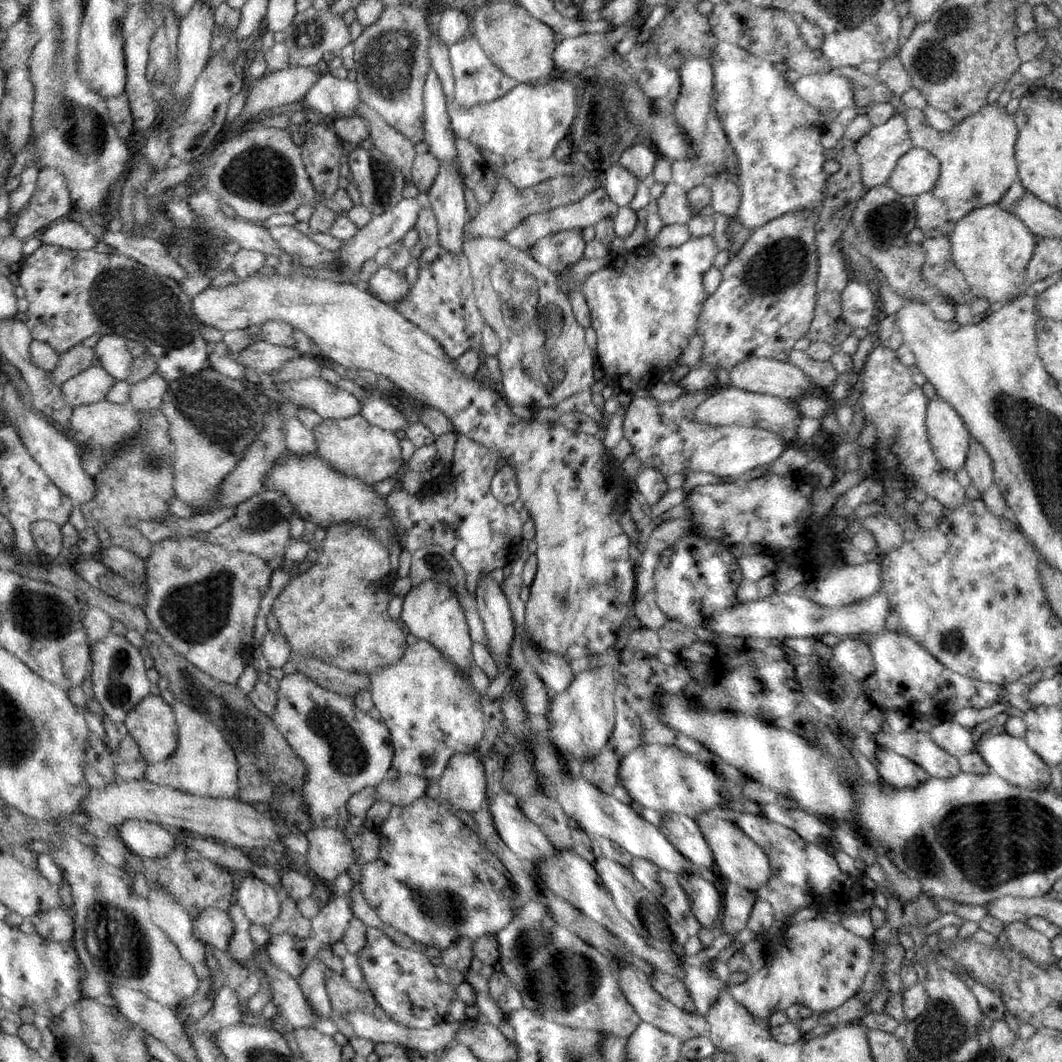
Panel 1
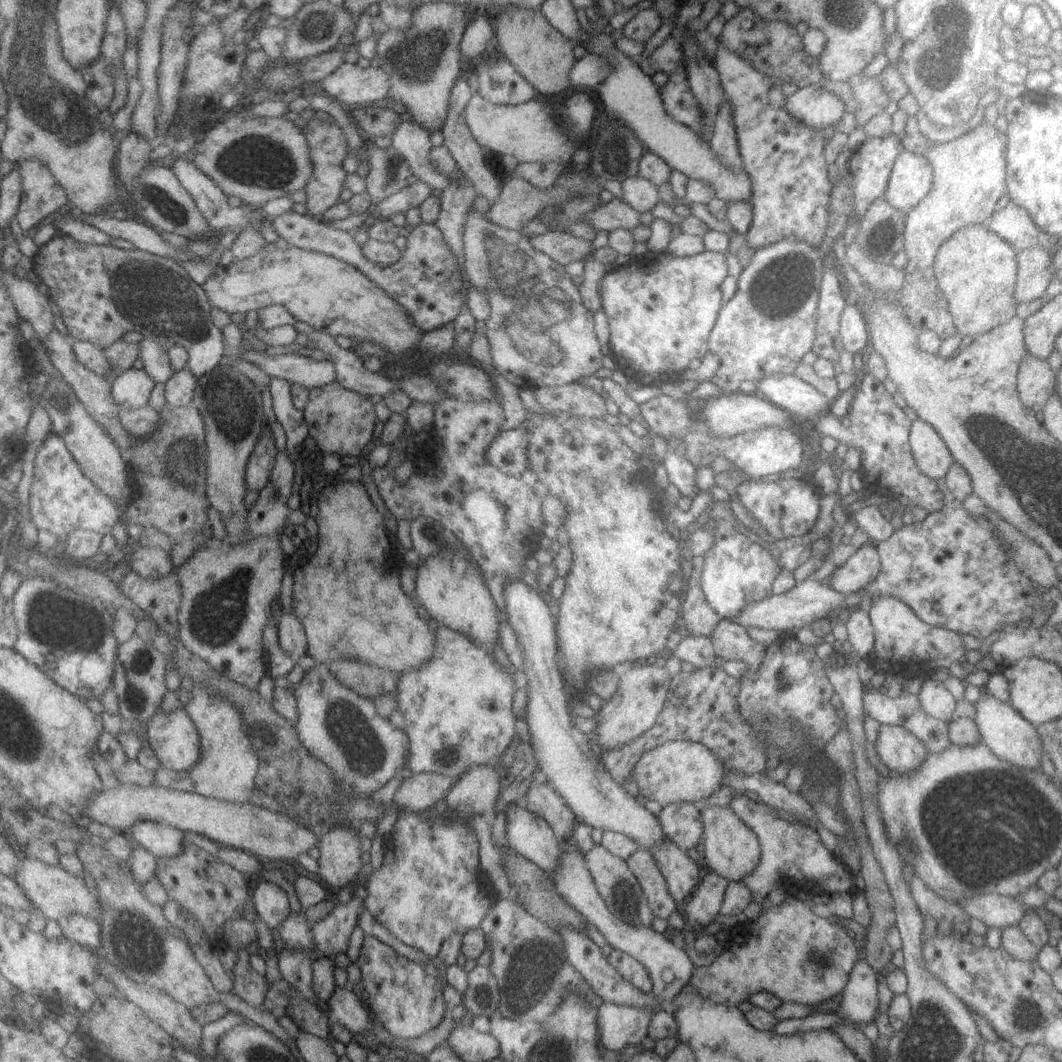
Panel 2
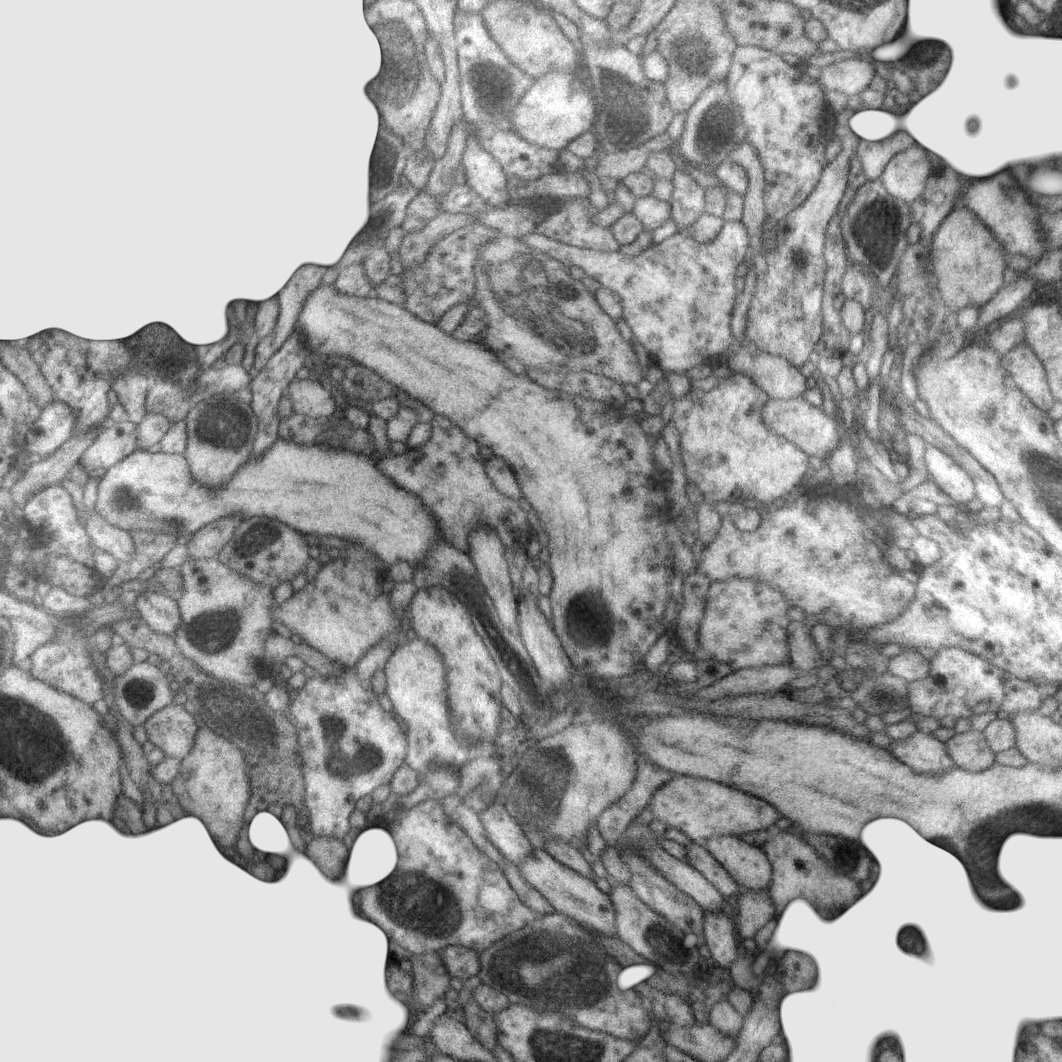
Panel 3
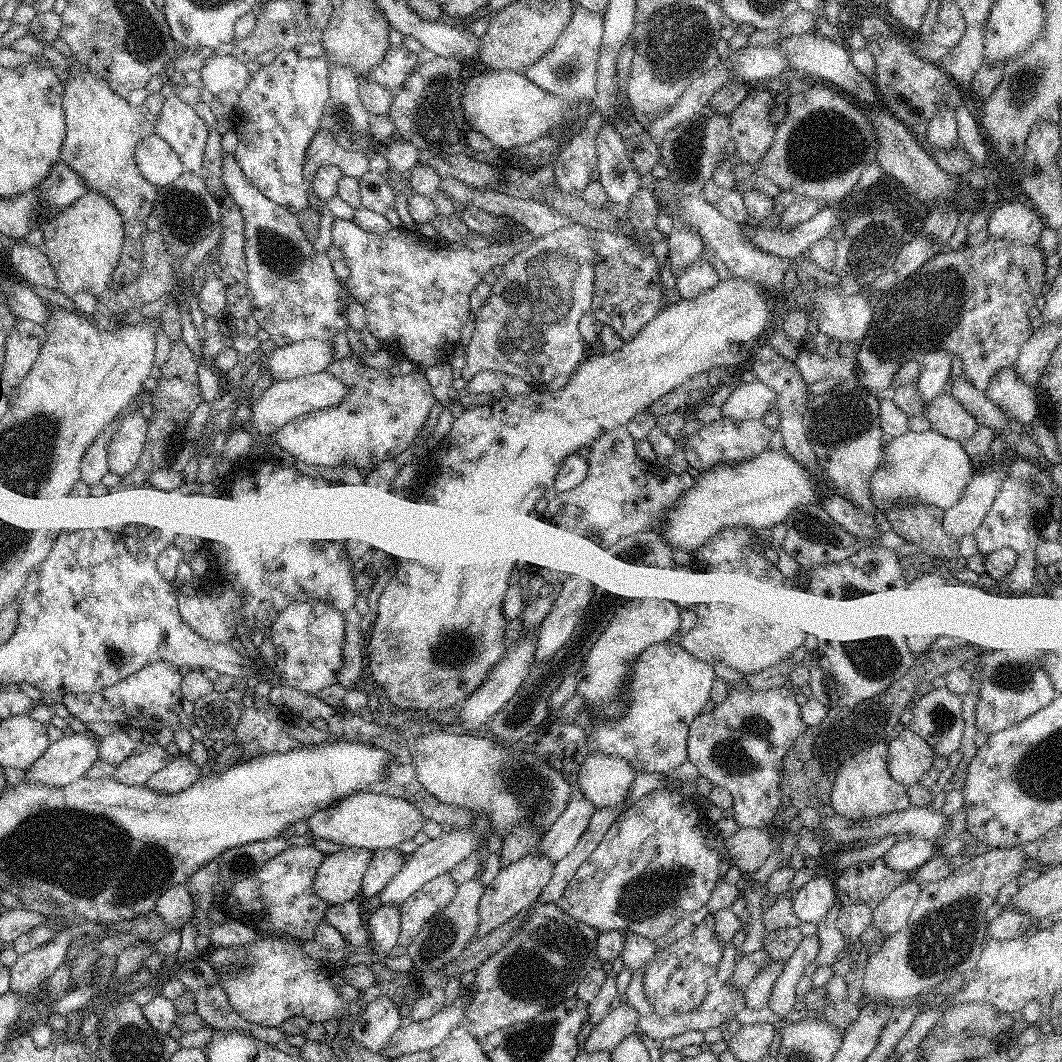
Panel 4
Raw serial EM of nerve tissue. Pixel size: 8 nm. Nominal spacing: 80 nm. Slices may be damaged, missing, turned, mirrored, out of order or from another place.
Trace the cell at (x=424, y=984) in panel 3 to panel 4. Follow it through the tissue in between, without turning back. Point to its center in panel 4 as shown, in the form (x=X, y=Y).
(x=637, y=951)

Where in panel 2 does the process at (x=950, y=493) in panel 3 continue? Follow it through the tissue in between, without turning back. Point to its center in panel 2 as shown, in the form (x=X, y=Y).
(x=932, y=457)

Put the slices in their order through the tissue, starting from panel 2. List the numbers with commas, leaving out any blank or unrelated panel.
2, 1, 4, 3

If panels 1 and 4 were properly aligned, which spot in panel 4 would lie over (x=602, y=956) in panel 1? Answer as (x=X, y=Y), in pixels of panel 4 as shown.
(x=500, y=957)

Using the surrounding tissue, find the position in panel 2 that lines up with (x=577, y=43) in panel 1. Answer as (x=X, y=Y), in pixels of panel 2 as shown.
(x=597, y=62)

